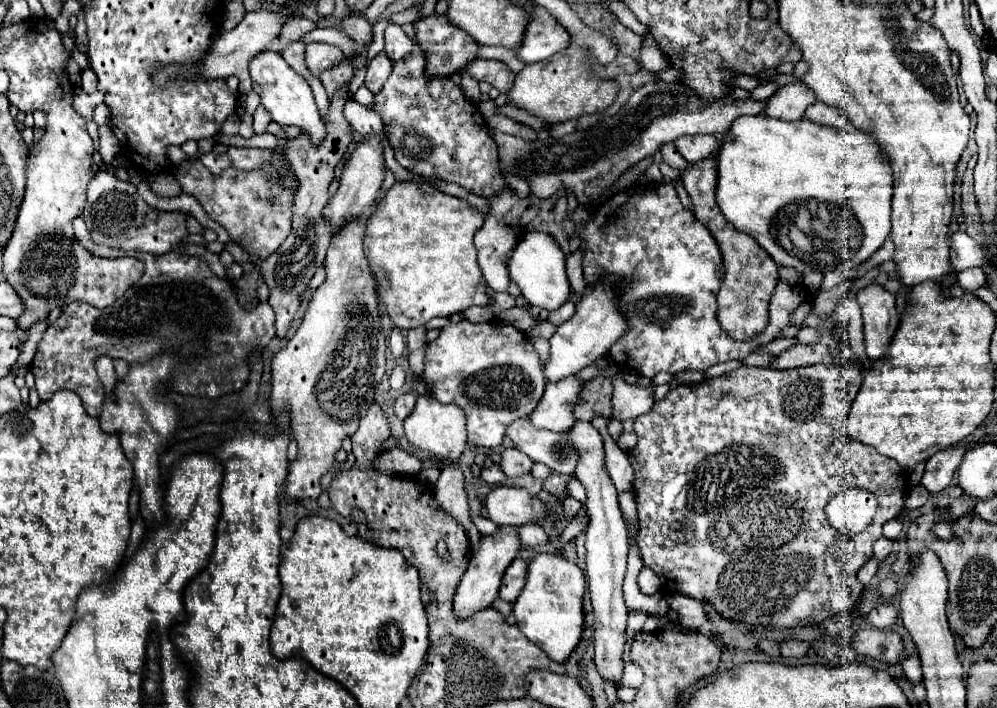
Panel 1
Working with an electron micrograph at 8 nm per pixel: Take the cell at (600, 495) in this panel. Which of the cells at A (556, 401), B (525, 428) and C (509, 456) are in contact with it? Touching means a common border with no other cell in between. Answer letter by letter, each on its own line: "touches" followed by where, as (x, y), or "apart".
A: touches (571, 425)
B: touches (573, 449)
C: apart

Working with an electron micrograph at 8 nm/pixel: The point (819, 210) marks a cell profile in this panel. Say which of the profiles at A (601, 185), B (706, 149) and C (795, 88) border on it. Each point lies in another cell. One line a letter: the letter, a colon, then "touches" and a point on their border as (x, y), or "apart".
A: touches (738, 117)
B: touches (719, 144)
C: touches (781, 119)

